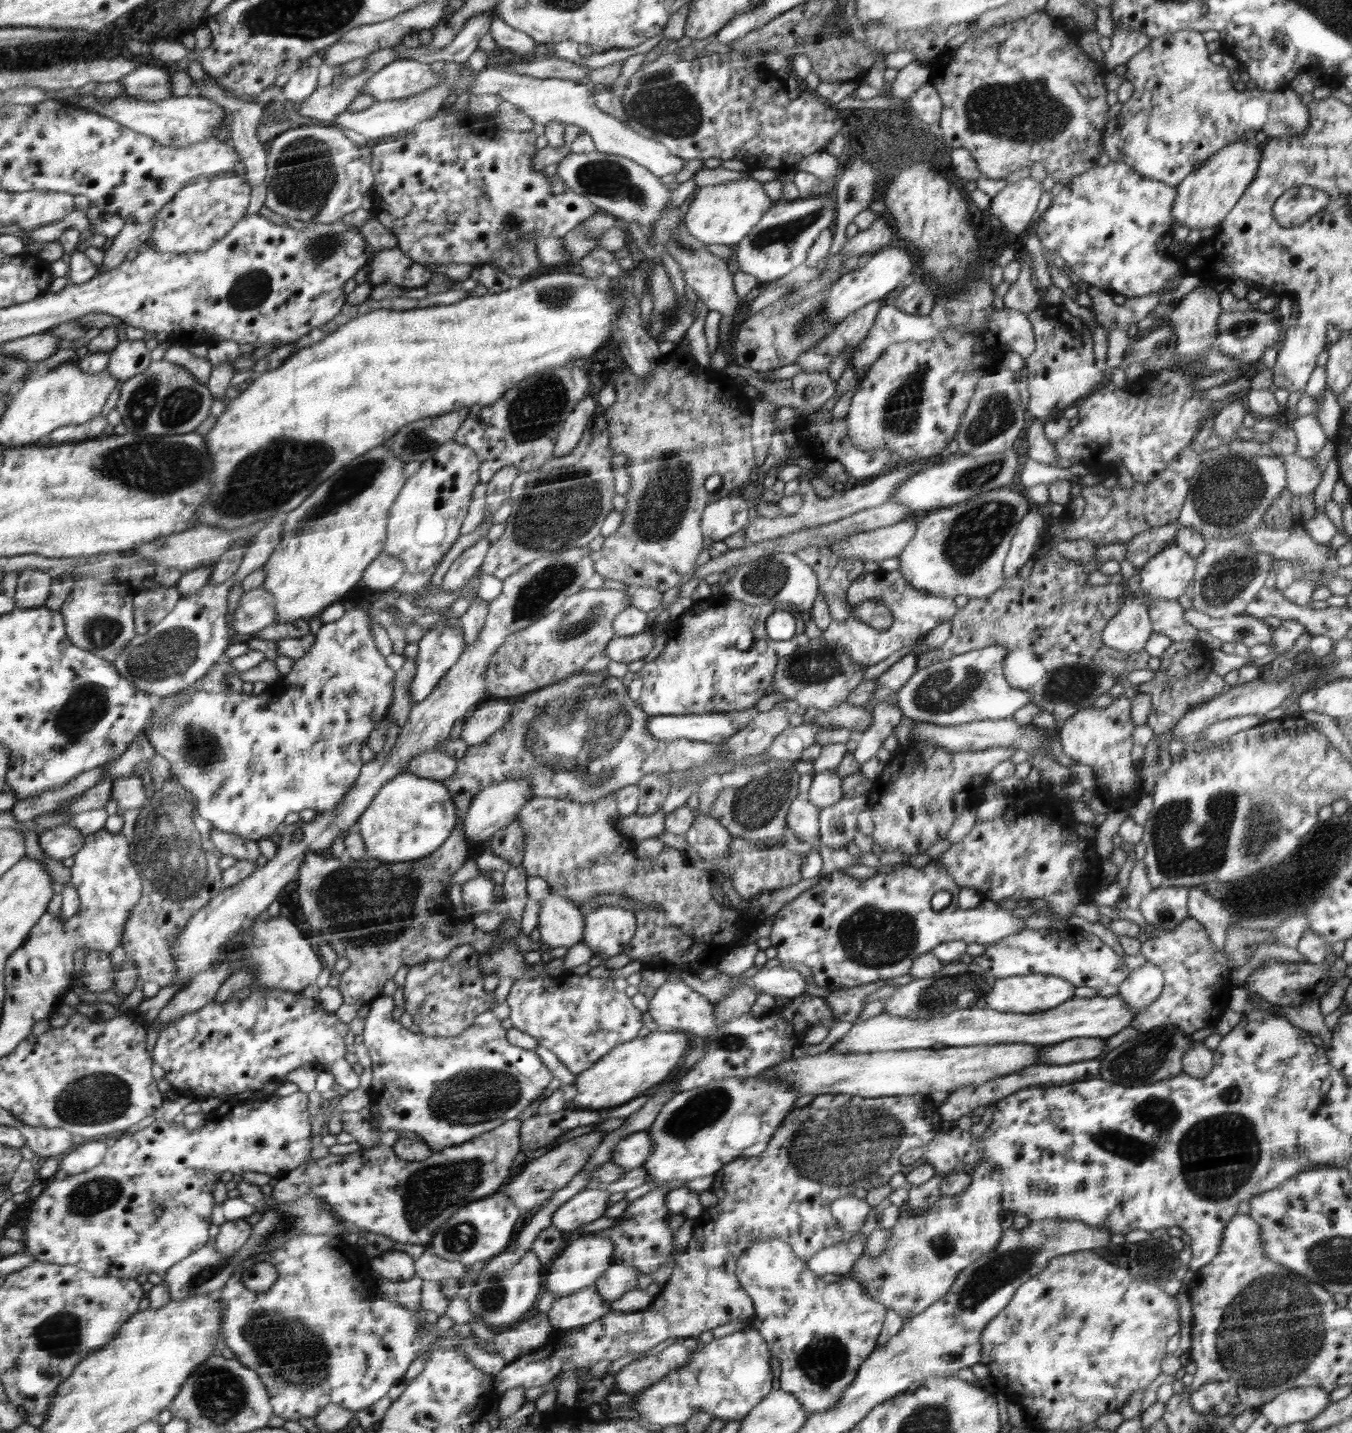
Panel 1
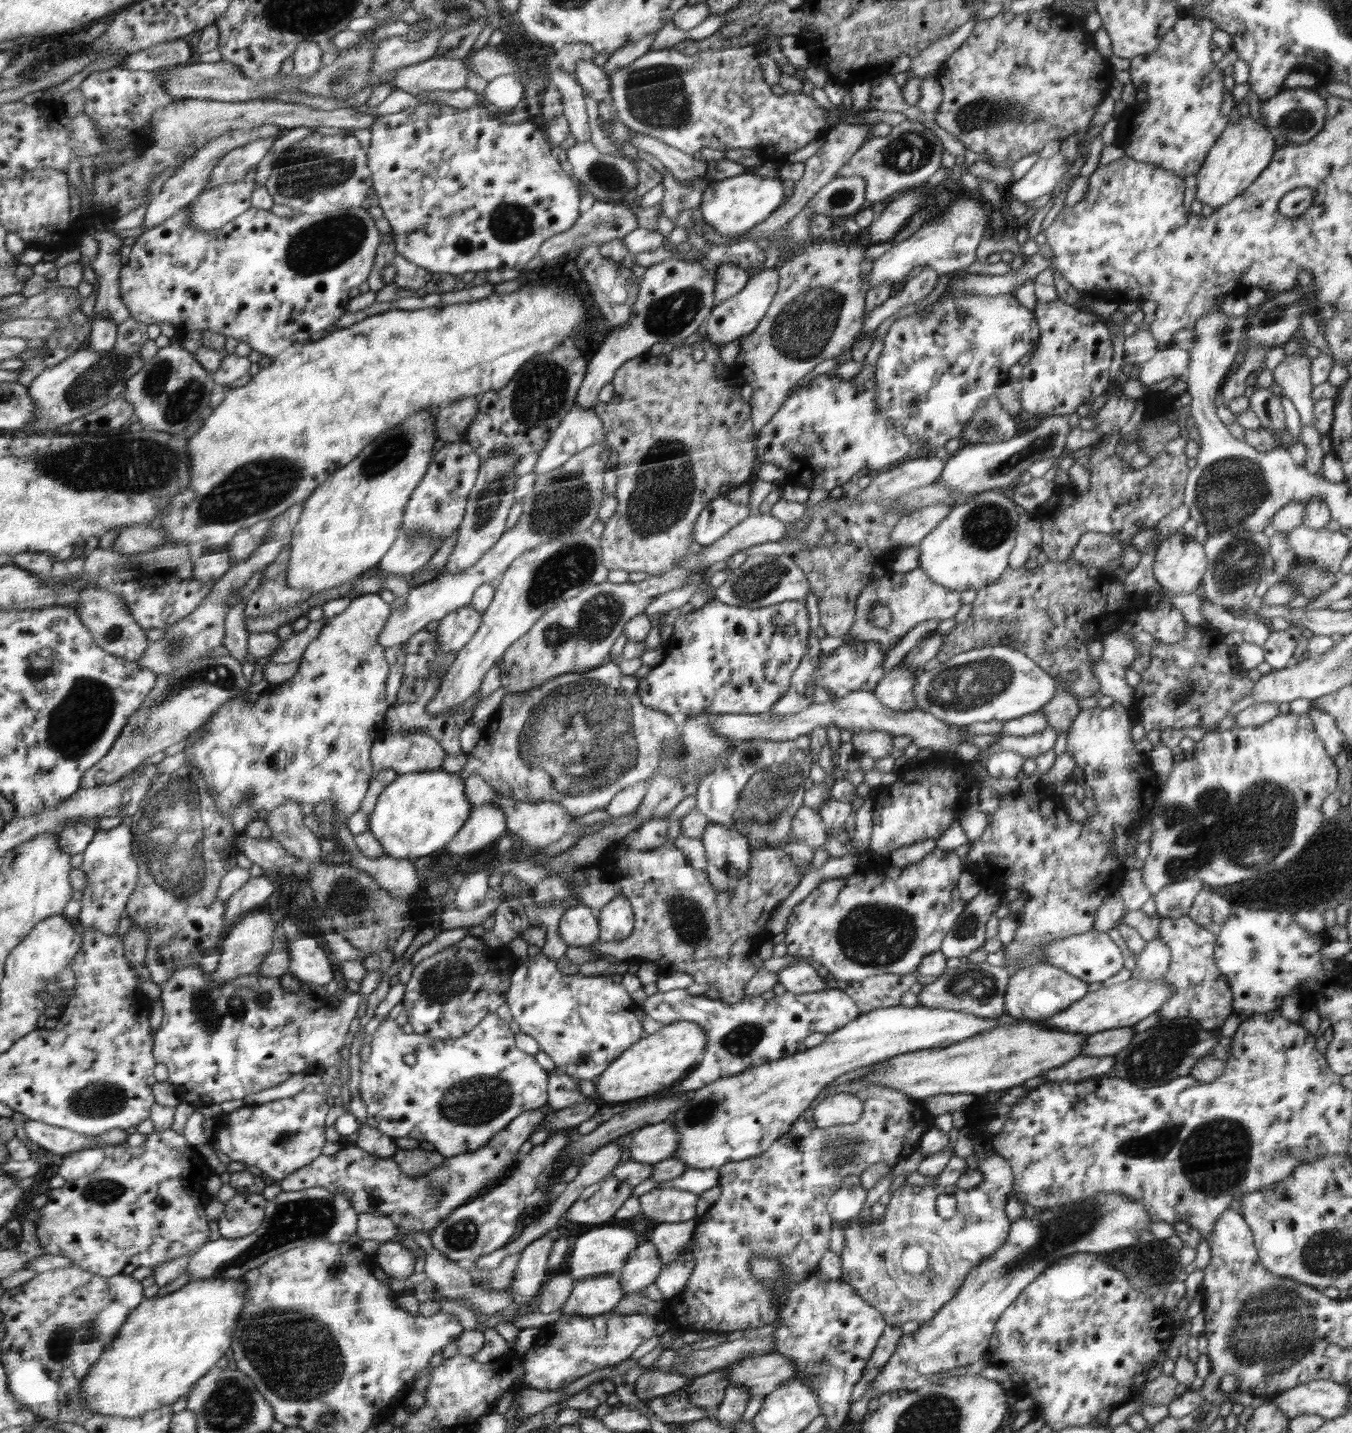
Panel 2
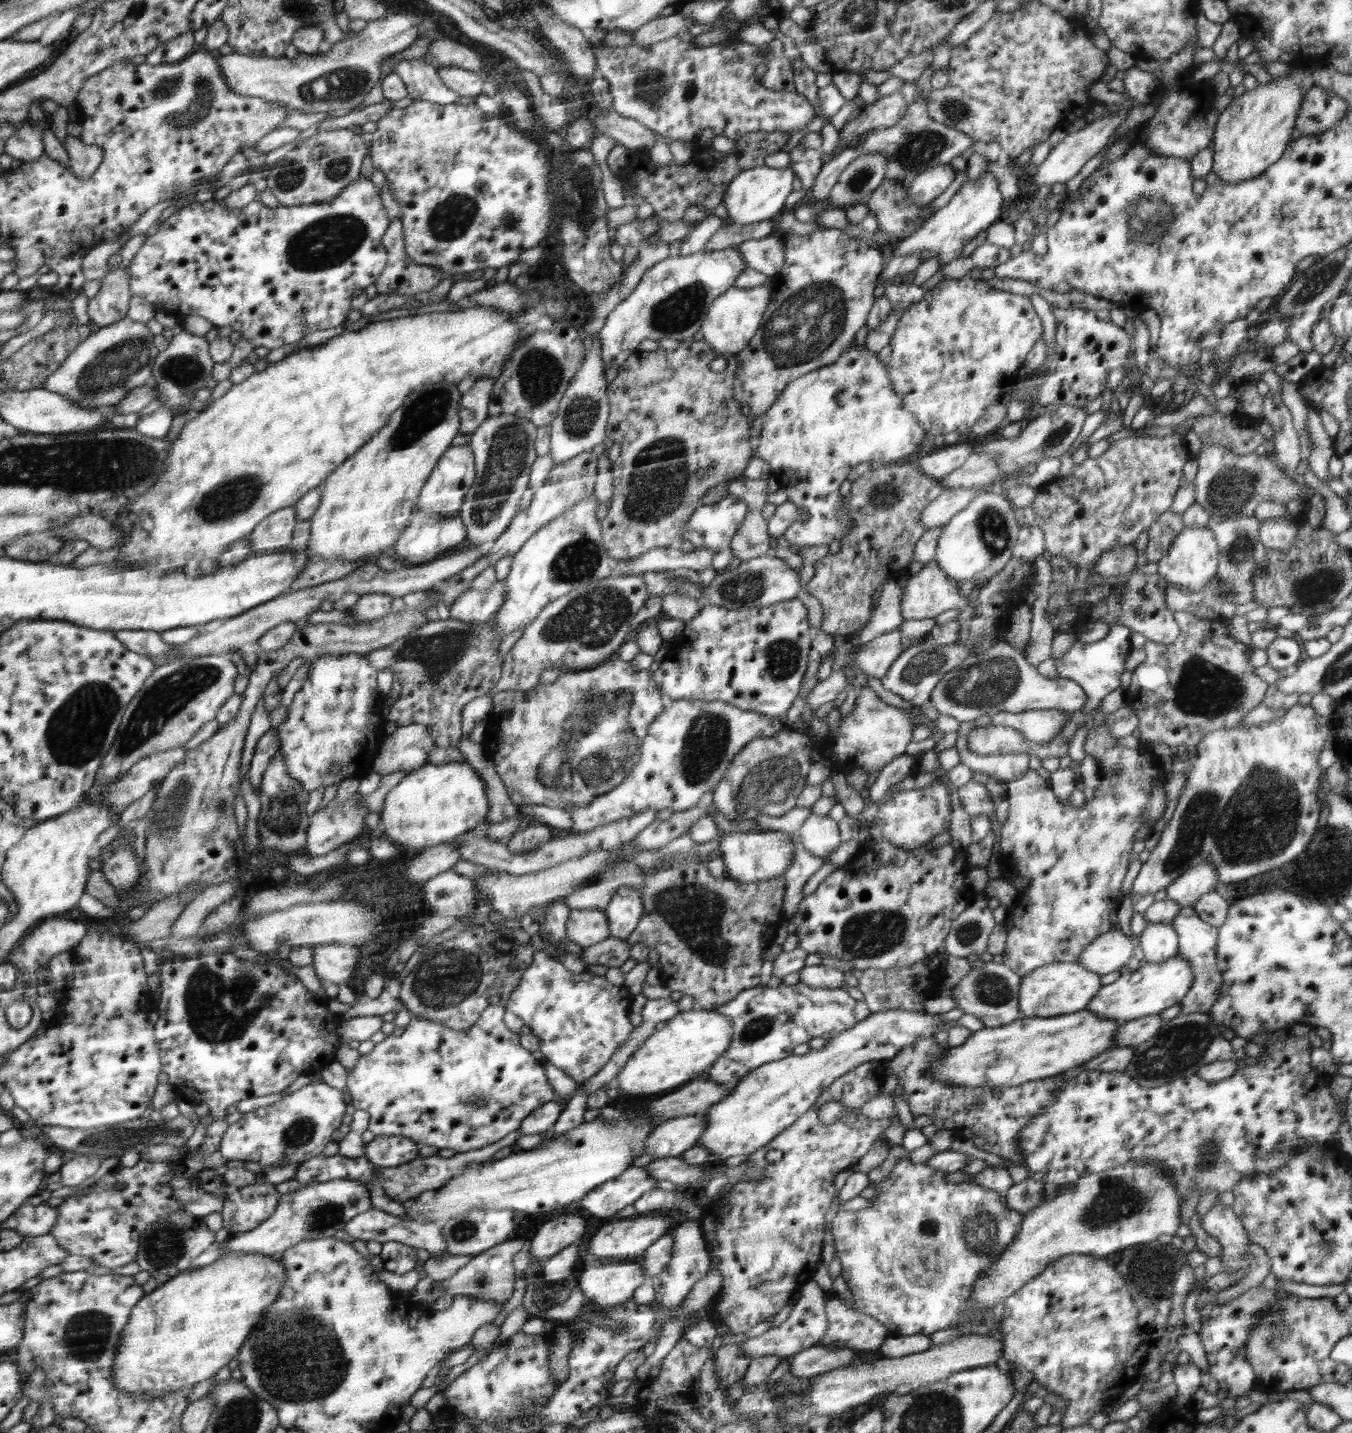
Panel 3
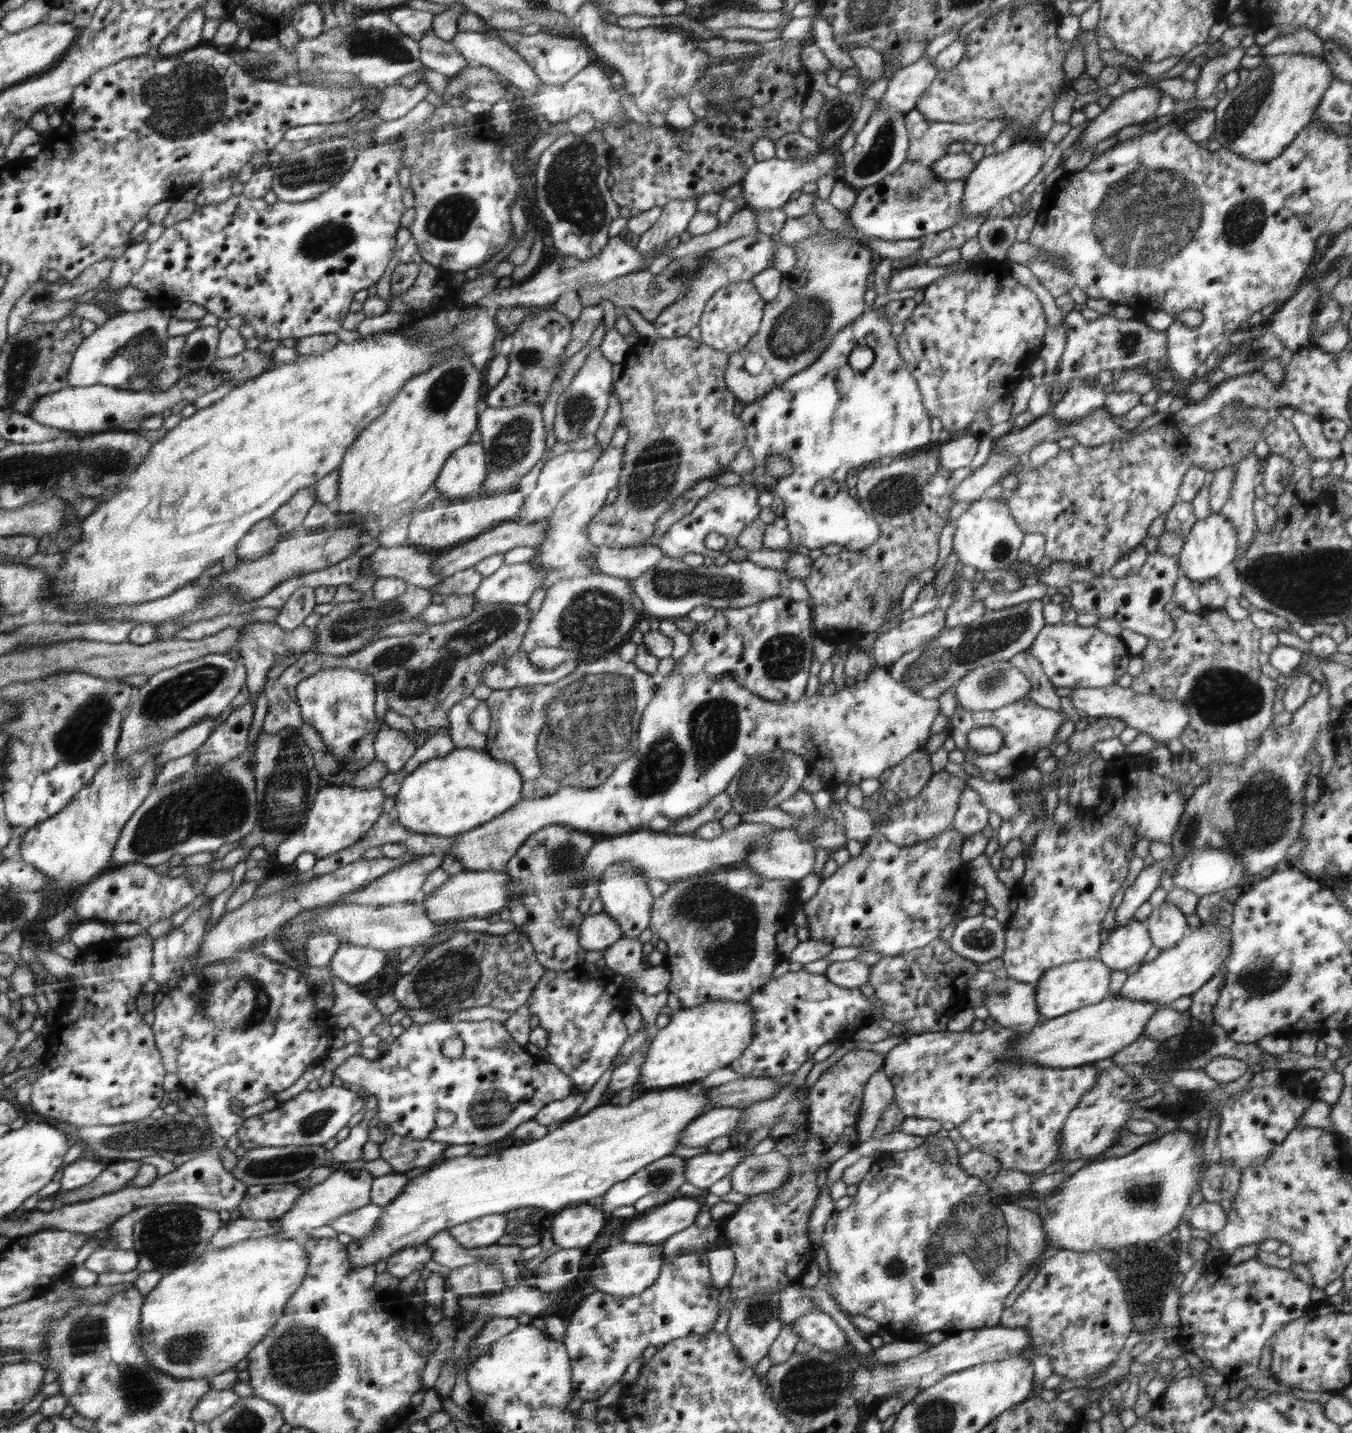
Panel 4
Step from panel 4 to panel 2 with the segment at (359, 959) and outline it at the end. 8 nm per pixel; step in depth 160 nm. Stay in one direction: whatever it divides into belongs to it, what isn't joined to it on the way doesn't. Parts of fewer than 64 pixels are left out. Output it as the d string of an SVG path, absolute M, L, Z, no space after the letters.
M300 938L285 946L290 953L288 973L302 983L327 985L332 980L334 966L316 942L316 938Z

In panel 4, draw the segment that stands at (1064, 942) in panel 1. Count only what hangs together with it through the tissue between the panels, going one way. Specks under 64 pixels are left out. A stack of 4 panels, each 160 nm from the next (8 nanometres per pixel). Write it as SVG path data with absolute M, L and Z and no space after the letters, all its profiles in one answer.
M1131 920L1126 926L1110 931L1108 942L1099 948L1098 959L1112 970L1125 971L1143 963L1151 942L1147 924Z

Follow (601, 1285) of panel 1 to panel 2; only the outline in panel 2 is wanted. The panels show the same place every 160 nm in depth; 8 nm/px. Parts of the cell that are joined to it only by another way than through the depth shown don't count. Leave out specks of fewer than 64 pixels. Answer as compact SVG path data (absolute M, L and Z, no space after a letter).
M644 1240L630 1251L624 1266L621 1268L619 1281L626 1294L637 1292L655 1282L662 1270L659 1254L655 1244Z

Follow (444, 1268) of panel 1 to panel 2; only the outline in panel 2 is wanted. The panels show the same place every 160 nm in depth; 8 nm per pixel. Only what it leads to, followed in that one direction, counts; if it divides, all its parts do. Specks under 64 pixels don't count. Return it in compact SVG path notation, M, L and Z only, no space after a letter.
M514 1253L503 1258L496 1268L489 1271L477 1269L474 1262L464 1263L464 1267L467 1267L467 1271L471 1274L473 1286L477 1284L482 1291L486 1289L502 1290L512 1282L519 1260L520 1253Z

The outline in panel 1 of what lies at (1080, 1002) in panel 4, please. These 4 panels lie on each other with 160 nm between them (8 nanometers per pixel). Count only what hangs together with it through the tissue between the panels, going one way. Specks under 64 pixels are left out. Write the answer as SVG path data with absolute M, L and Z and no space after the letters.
M1046 974L1014 975L996 979L992 990L986 994L982 1000L985 1001L988 1008L998 1012L1013 1012L1030 1014L1040 1012L1045 1009L1051 1009L1070 998L1074 998L1074 986L1071 982Z

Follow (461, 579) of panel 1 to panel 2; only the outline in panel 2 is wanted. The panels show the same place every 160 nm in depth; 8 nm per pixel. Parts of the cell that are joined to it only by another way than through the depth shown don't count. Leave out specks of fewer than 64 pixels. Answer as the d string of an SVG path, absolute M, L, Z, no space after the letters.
M508 451L496 453L496 455L492 453L492 457L478 468L475 486L468 496L464 520L456 530L459 536L458 541L452 555L448 558L445 573L456 574L476 564L506 531L506 518L515 502L515 486L519 480L514 477L513 470L518 460L520 460L518 455L508 453Z

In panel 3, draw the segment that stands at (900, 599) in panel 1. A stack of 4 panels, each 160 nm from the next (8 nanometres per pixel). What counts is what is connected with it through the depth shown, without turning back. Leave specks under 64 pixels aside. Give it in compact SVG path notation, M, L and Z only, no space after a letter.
M933 561L912 576L908 576L905 582L903 593L901 594L901 617L906 620L922 620L926 618L935 618L939 614L952 608L960 610L968 606L968 599L960 594L960 586L953 579L949 579L942 569Z

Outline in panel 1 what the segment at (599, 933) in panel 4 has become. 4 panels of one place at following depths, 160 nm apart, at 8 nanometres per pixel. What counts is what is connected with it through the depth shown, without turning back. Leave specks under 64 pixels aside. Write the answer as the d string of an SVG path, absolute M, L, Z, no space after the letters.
M551 893L540 904L536 940L553 948L572 946L585 940L586 913L565 897Z

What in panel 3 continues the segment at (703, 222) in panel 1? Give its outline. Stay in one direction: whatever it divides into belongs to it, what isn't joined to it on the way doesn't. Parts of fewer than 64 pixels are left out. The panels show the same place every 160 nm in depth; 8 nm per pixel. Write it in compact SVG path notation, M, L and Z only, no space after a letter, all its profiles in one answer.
M765 164L736 175L730 181L721 200L728 210L729 221L746 225L776 219L777 214L786 204L786 196L793 191L792 181L794 177L795 172L790 167L770 168Z

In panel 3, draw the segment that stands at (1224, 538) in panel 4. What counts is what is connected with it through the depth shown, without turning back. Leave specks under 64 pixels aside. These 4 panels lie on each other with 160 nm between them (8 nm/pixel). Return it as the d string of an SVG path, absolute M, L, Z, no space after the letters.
M1208 526L1204 528L1184 527L1172 542L1166 556L1163 556L1162 560L1157 563L1157 573L1177 588L1180 588L1181 585L1181 588L1202 591L1215 582L1218 560L1220 560L1218 544L1214 540L1214 533Z

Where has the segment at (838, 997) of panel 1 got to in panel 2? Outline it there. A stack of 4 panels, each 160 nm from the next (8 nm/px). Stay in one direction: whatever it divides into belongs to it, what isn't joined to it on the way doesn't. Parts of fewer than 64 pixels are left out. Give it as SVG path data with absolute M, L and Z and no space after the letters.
M918 972L906 975L882 974L850 982L843 990L856 1004L859 1016L877 1008L888 1008L899 1004L900 997L910 990Z

